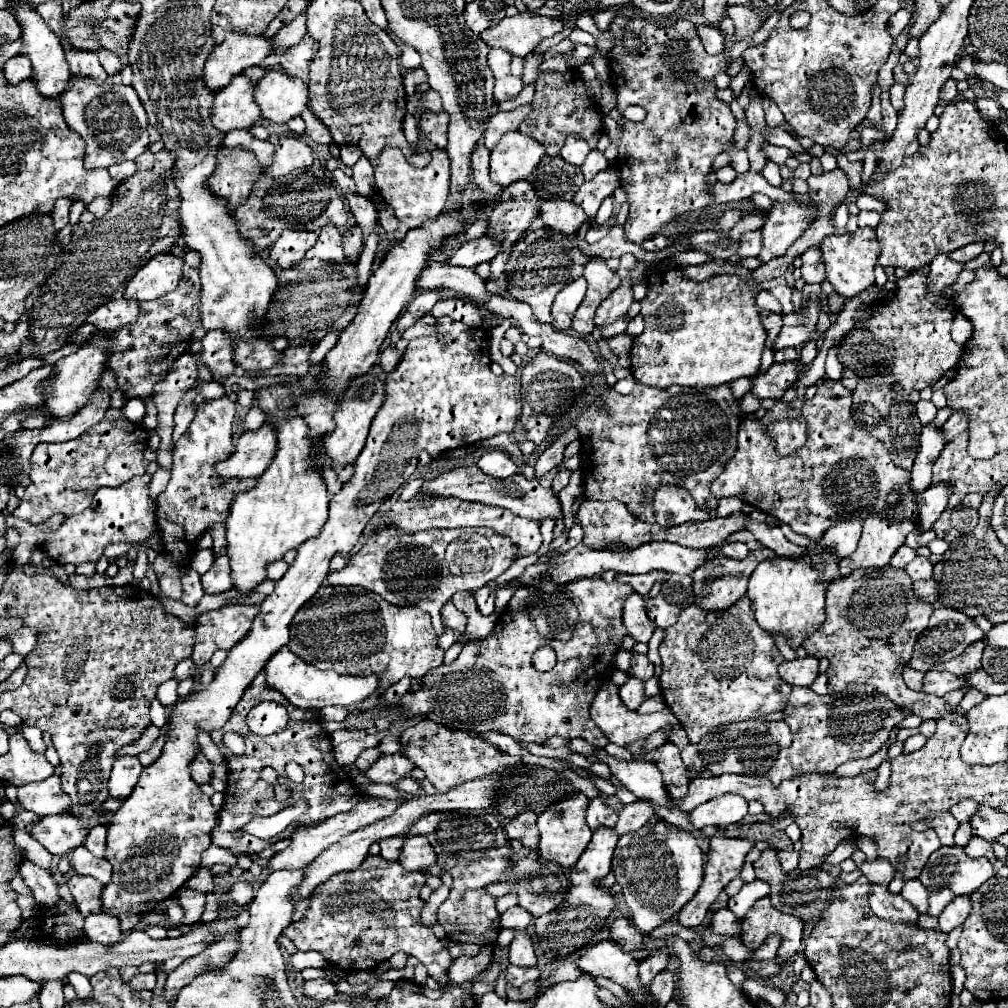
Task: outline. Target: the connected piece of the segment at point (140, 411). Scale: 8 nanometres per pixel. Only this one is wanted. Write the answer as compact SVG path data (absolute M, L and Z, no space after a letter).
M139 398L129 399L121 408L123 415L133 423L140 423L146 414L145 404Z

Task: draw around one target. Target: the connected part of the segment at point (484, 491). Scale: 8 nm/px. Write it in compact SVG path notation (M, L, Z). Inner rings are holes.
M477 465L471 467L459 467L447 473L437 475L435 479L427 479L421 485L421 493L425 495L441 495L441 497L457 497L457 499L465 499L465 501L477 501L477 503L485 503L485 505L495 505L495 507L505 507L521 517L529 517L529 519L547 519L547 517L561 517L561 503L555 497L555 493L551 491L551 484L558 473L558 467L552 469L541 481L533 479L527 481L523 475L513 475L507 479L493 479L487 477Z

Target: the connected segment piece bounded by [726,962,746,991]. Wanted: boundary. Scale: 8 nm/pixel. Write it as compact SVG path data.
M729 962L726 967L729 979L736 987L739 987L739 989L742 991L743 981L746 978L745 973L738 967L736 963Z

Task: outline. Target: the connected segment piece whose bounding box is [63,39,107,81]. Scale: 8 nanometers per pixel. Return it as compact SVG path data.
M67 39L63 41L63 51L65 51L65 59L67 59L73 75L89 75L89 77L95 77L95 79L101 79L101 81L107 79L107 73L101 67L95 51L75 49Z

